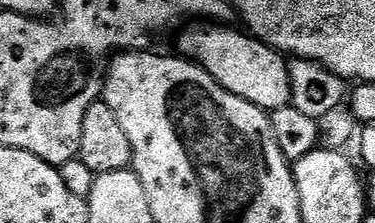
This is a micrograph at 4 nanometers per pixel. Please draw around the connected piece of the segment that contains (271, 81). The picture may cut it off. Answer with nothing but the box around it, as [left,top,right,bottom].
[182,26,292,114]

